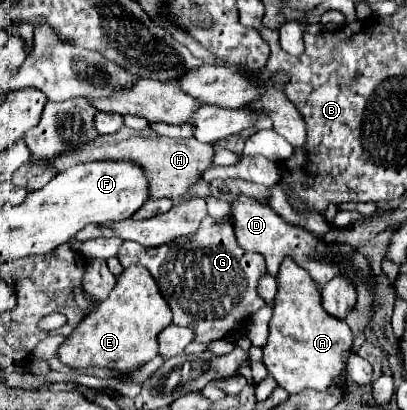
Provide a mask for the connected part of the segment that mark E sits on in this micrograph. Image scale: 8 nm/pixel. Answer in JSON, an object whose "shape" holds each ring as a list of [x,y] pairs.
{"shape":[[[132,265],[116,277],[110,295],[100,301],[58,349],[60,361],[70,367],[108,367],[128,373],[158,353],[158,333],[172,323],[172,311],[154,277],[142,265]]]}

